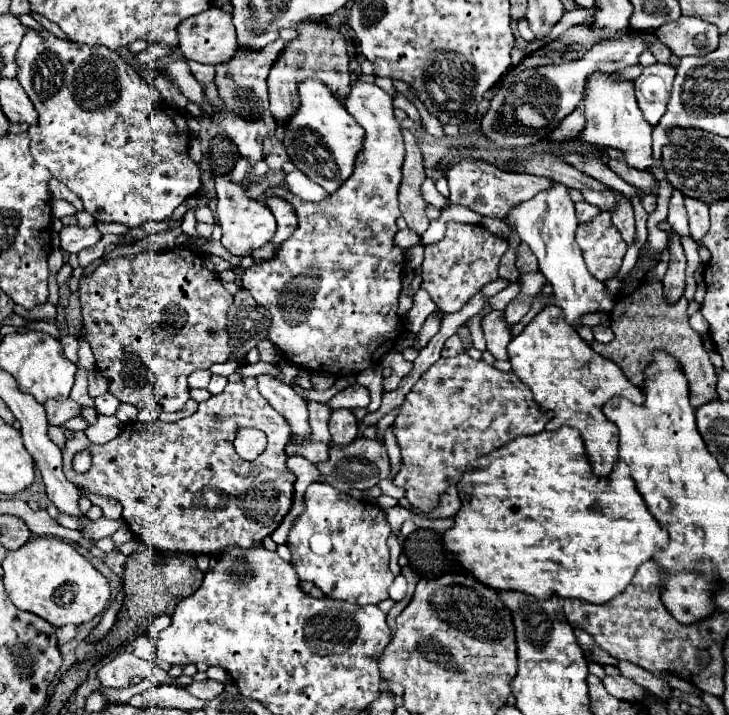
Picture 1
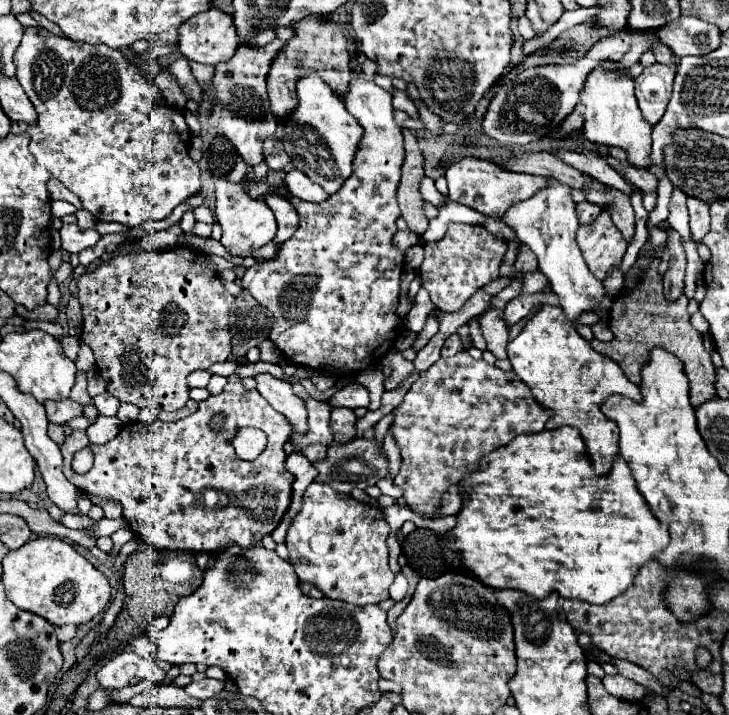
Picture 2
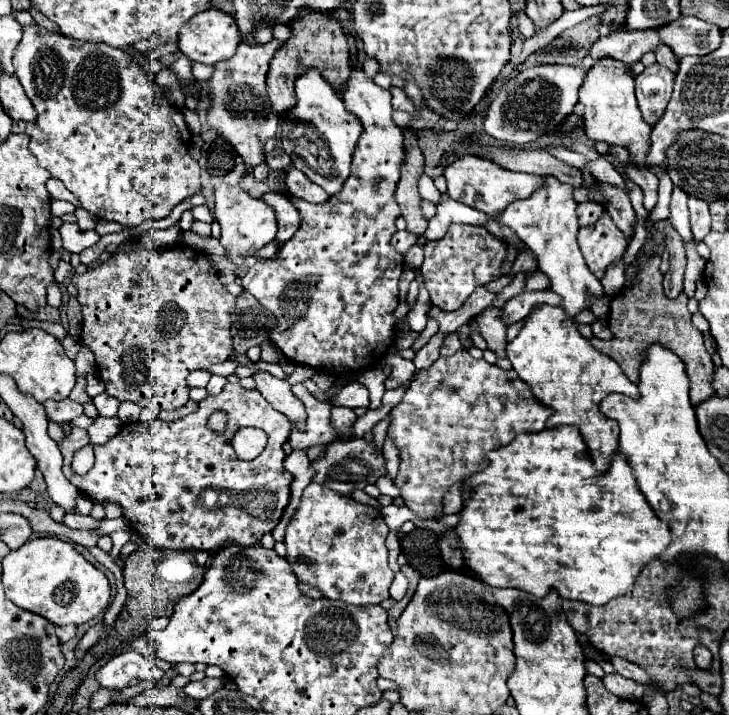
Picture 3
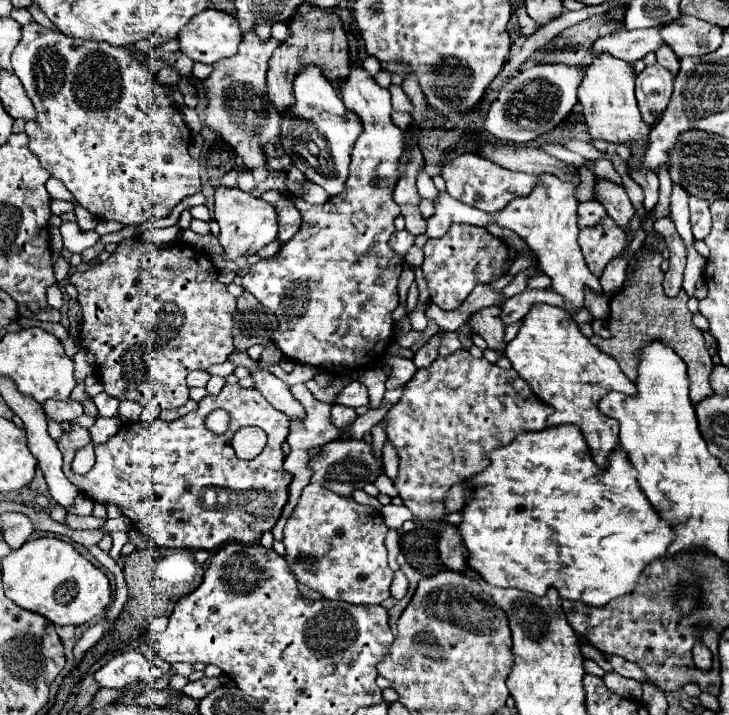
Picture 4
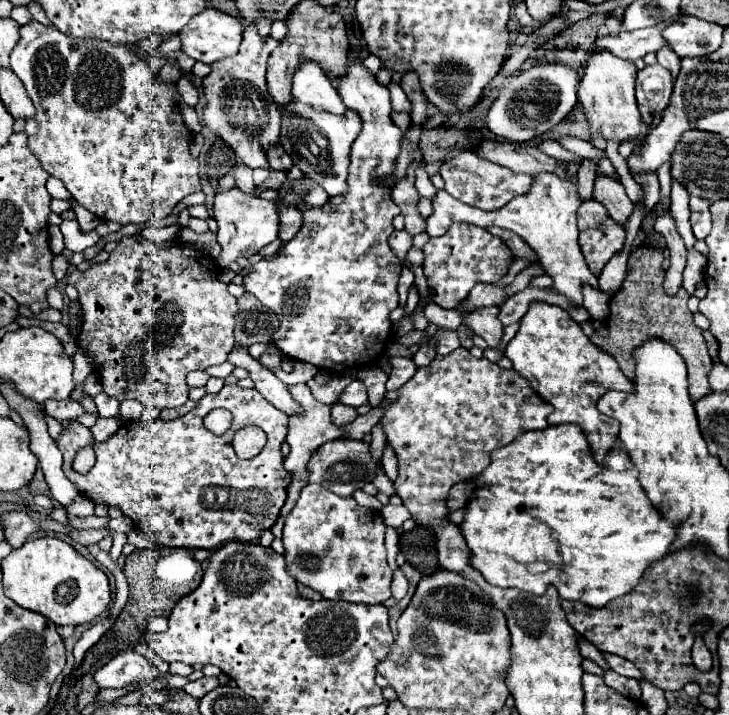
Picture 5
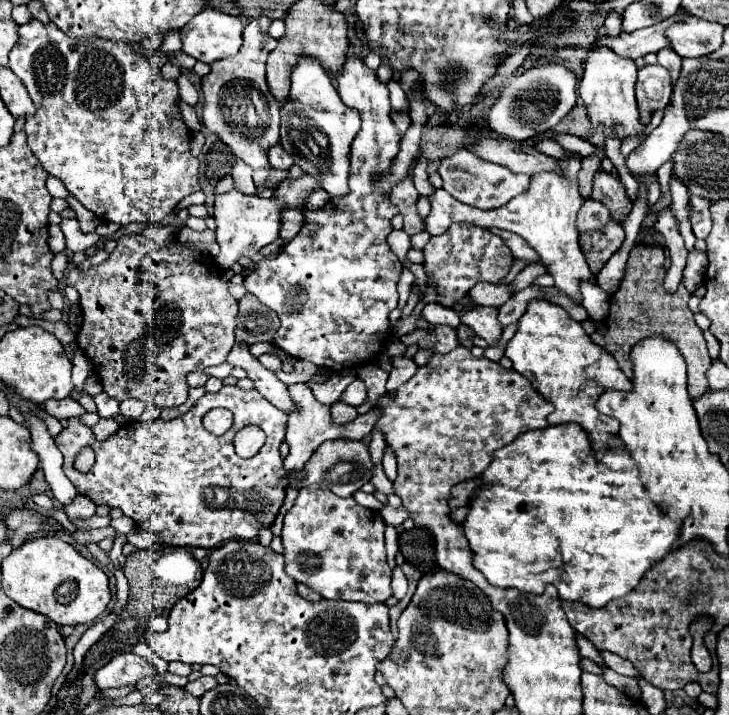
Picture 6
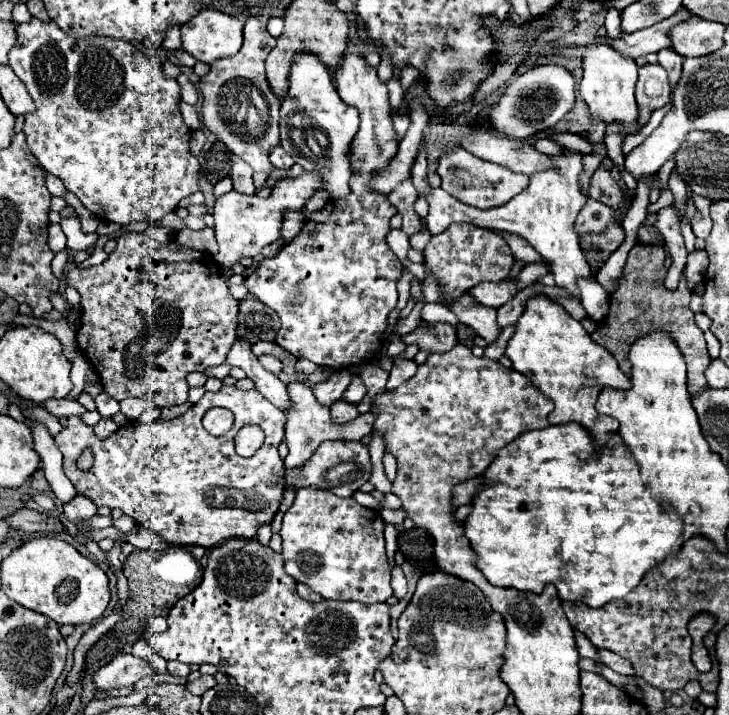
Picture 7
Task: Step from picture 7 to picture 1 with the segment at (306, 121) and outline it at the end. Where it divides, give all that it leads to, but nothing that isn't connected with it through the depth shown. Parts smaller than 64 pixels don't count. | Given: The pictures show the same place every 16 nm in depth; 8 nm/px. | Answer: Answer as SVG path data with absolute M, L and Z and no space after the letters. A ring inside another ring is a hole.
M310 76L298 84L298 96L300 106L296 114L284 124L284 148L298 170L302 170L312 182L320 184L328 194L334 194L352 174L352 164L356 152L360 150L364 128L360 128L344 104L332 96L332 90L316 76Z

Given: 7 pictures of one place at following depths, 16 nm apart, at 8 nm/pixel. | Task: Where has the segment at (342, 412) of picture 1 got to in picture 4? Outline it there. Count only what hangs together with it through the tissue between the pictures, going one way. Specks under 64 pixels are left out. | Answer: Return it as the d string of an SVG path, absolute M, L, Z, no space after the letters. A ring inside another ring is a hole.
M332 404L332 424L336 424L338 428L346 428L348 424L352 424L356 420L356 412L350 406L342 406L342 404Z

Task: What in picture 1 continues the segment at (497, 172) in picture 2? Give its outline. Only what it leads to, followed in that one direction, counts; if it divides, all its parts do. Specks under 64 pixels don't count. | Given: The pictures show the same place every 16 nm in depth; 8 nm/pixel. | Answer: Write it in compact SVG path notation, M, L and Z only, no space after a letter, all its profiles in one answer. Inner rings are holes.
M464 158L446 172L448 188L450 188L450 200L456 204L464 204L472 208L474 212L480 212L488 218L500 218L512 204L520 204L524 200L530 200L536 192L548 188L548 178L532 176L532 174L518 174L518 172L504 172L496 168L494 164L488 164L484 160Z

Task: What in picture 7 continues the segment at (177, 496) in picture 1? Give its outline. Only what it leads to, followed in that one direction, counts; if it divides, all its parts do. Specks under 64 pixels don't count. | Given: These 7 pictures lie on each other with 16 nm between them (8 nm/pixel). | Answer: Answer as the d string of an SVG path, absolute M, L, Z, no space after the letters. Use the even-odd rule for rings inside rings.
M224 386L218 392L206 392L198 404L176 420L158 420L152 424L130 422L130 426L118 428L104 440L92 432L92 426L84 424L82 418L70 416L66 426L54 436L58 450L64 454L64 474L76 492L90 498L96 506L120 508L132 516L136 524L154 530L170 544L214 548L228 538L254 538L258 526L270 522L278 510L284 492L284 464L278 456L278 444L284 438L284 412L270 404L258 390L240 392L232 386ZM212 406L228 408L234 418L238 418L232 430L218 438L208 434L202 426L202 416ZM246 424L258 424L266 440L254 456L240 458L234 450L234 436ZM84 450L94 454L94 464L86 472L76 466ZM222 488L232 494L238 490L248 502L236 500L212 506L208 492Z

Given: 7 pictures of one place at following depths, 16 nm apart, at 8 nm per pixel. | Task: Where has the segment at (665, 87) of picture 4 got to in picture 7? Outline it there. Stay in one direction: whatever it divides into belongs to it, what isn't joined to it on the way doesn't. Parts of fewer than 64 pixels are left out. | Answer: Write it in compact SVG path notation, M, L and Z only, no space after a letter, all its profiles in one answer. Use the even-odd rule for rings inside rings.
M644 64L640 66L640 76L636 84L636 102L638 102L638 124L644 126L652 112L668 104L670 86L666 70L660 64Z

